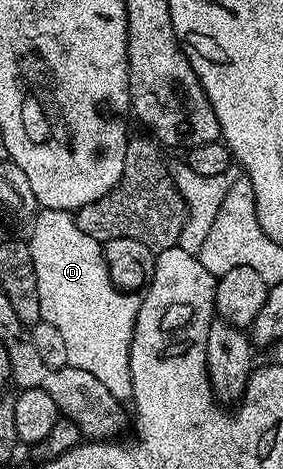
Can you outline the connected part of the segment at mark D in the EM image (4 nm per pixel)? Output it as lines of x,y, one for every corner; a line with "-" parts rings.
46,210
32,219
33,235
27,241
31,248
31,260
35,264
35,280
39,288
39,308
41,317
47,324
55,324
55,328
63,335
67,347
67,360
75,368
83,368
95,376
106,386
107,392
125,404
133,397
133,381
131,380
131,340
141,307
141,298
124,294
109,278
109,265
105,262
102,243
87,236
83,228
79,228
76,217
68,210

